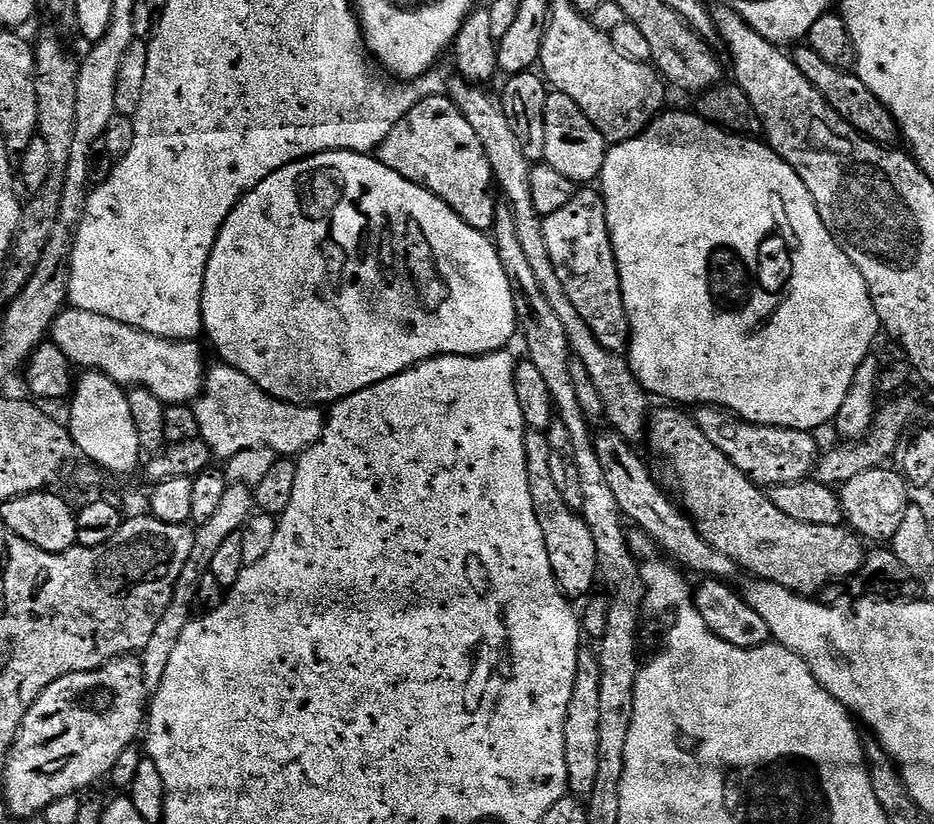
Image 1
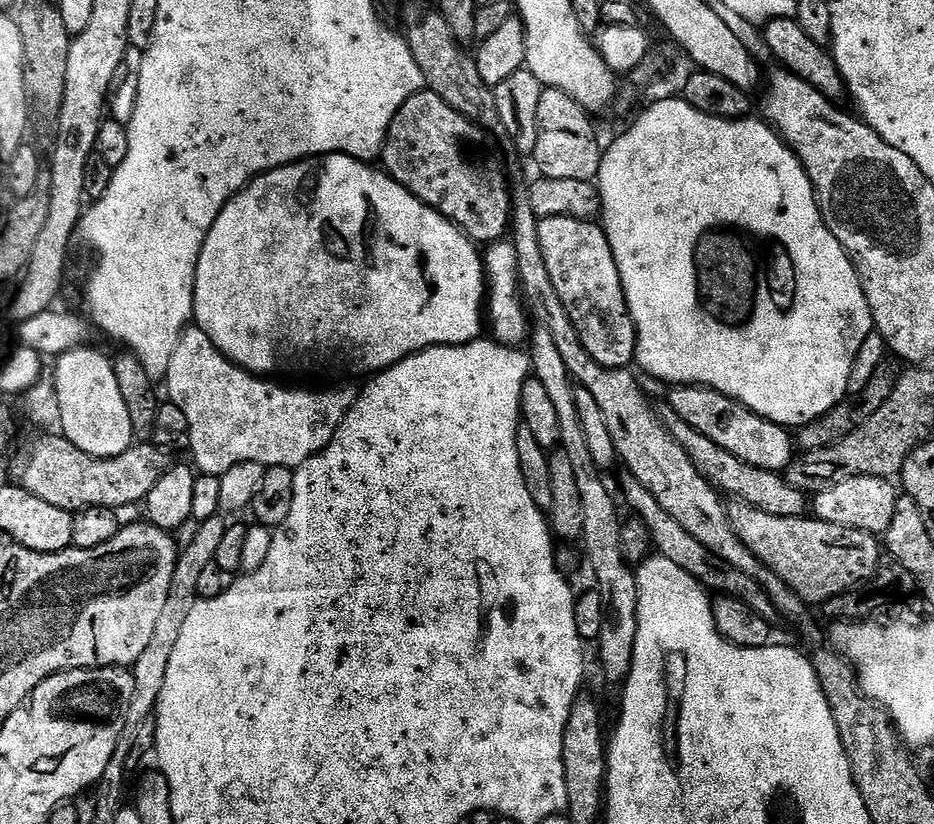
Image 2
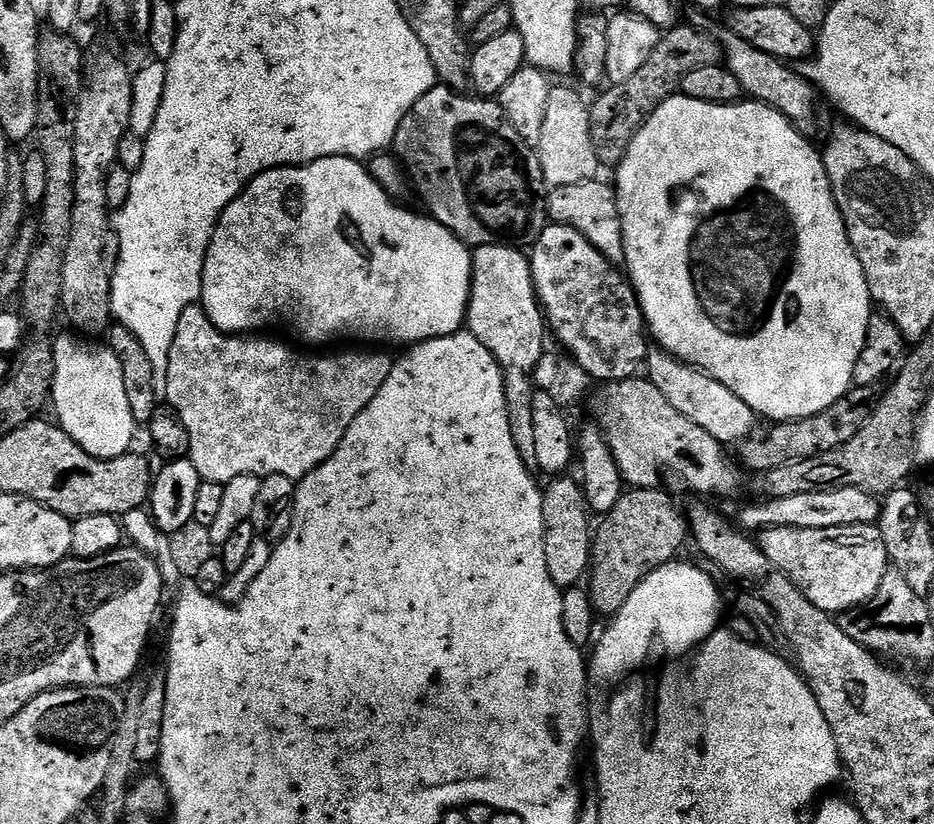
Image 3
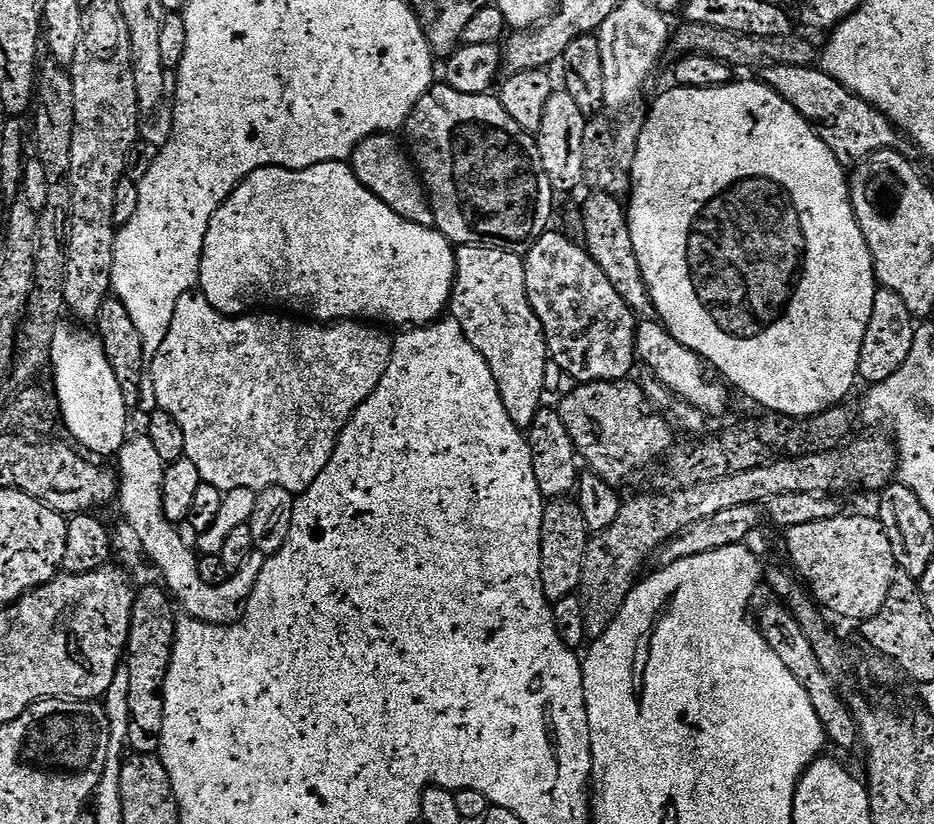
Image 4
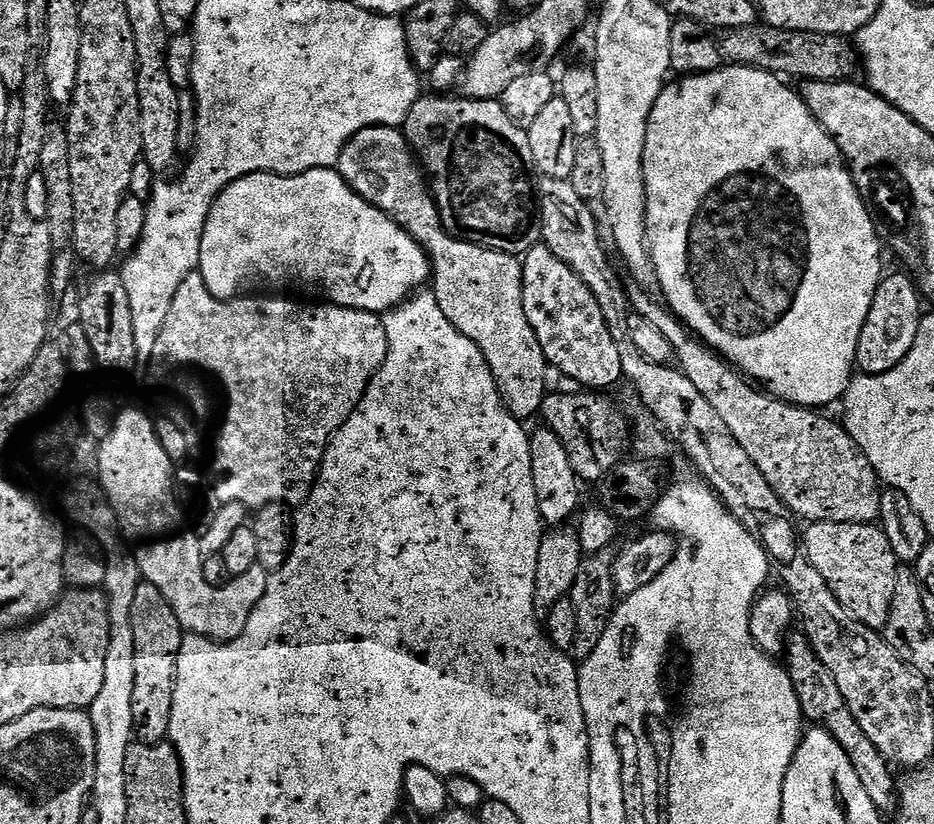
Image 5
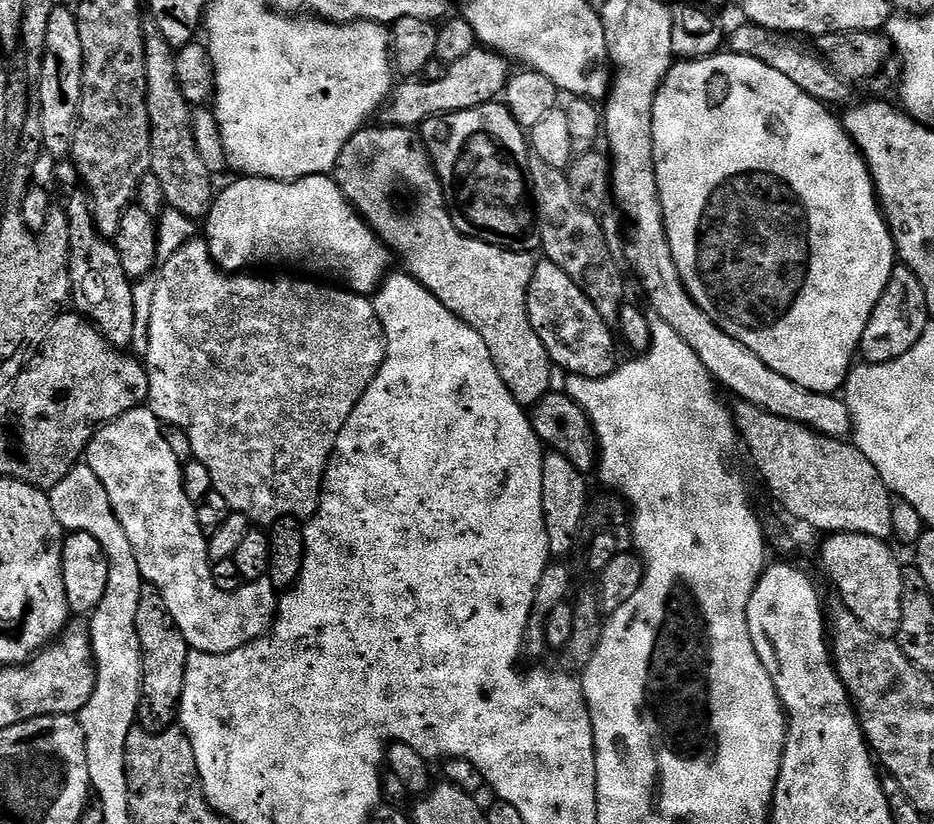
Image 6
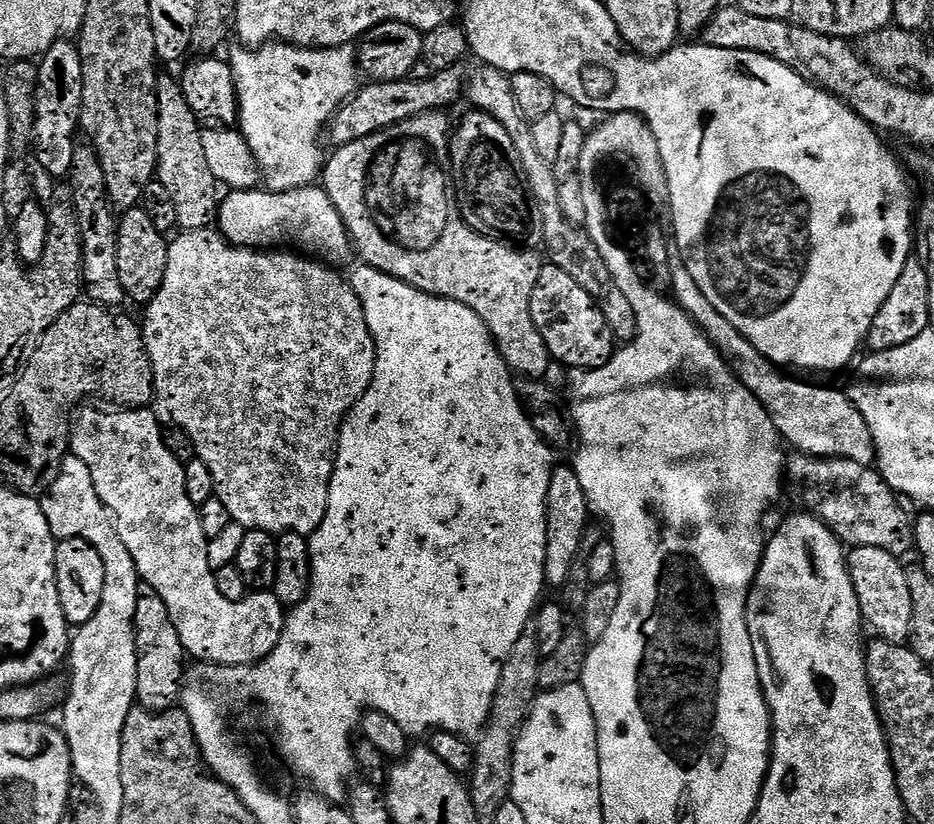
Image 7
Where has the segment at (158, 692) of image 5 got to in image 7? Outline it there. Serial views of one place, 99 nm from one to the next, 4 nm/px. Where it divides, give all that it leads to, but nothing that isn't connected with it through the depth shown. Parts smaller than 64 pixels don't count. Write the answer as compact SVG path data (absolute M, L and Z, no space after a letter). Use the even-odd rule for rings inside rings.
M141 594L136 600L136 699L143 707L149 710L164 710L169 707L172 699L179 697L182 692L182 685L186 679L186 653L180 645L178 630L170 622L170 614L155 594Z

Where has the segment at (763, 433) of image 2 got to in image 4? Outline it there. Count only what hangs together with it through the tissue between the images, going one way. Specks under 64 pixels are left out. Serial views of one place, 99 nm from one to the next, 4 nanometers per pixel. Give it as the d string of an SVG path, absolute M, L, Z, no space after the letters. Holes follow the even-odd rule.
M646 318L637 325L636 350L641 363L645 363L652 370L651 375L680 399L702 409L709 417L720 416L727 410L728 394L720 385L704 376L706 366L700 356L682 346L659 321Z

